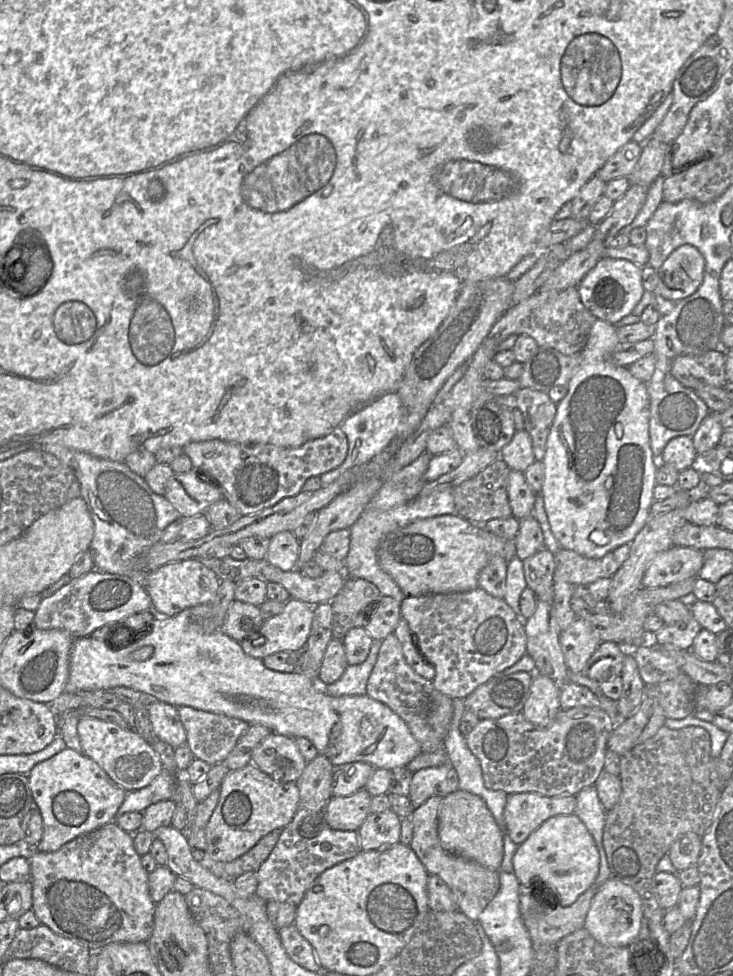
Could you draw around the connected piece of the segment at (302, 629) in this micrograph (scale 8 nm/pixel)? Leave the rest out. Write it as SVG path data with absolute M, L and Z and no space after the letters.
M290 598L280 614L265 620L256 632L241 640L240 645L245 654L260 659L281 651L301 652L313 615L313 606Z

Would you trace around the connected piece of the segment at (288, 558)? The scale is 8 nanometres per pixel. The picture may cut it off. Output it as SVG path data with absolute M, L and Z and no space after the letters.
M283 531L270 538L266 561L283 571L297 568L300 542L290 531Z

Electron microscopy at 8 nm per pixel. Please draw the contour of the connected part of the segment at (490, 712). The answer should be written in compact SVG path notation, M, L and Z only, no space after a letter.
M523 671L509 675L495 675L464 698L466 710L476 714L479 719L497 719L509 714L520 713L529 696L532 680L533 674Z

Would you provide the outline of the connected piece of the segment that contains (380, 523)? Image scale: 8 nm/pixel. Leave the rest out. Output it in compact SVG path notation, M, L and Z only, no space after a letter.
M454 487L433 492L427 497L417 496L413 500L390 510L366 509L349 529L350 545L344 560L344 573L348 578L362 578L373 583L378 587L381 596L392 597L401 603L406 596L391 576L382 570L378 564L377 549L380 541L388 533L405 527L416 520L448 514L456 514Z

